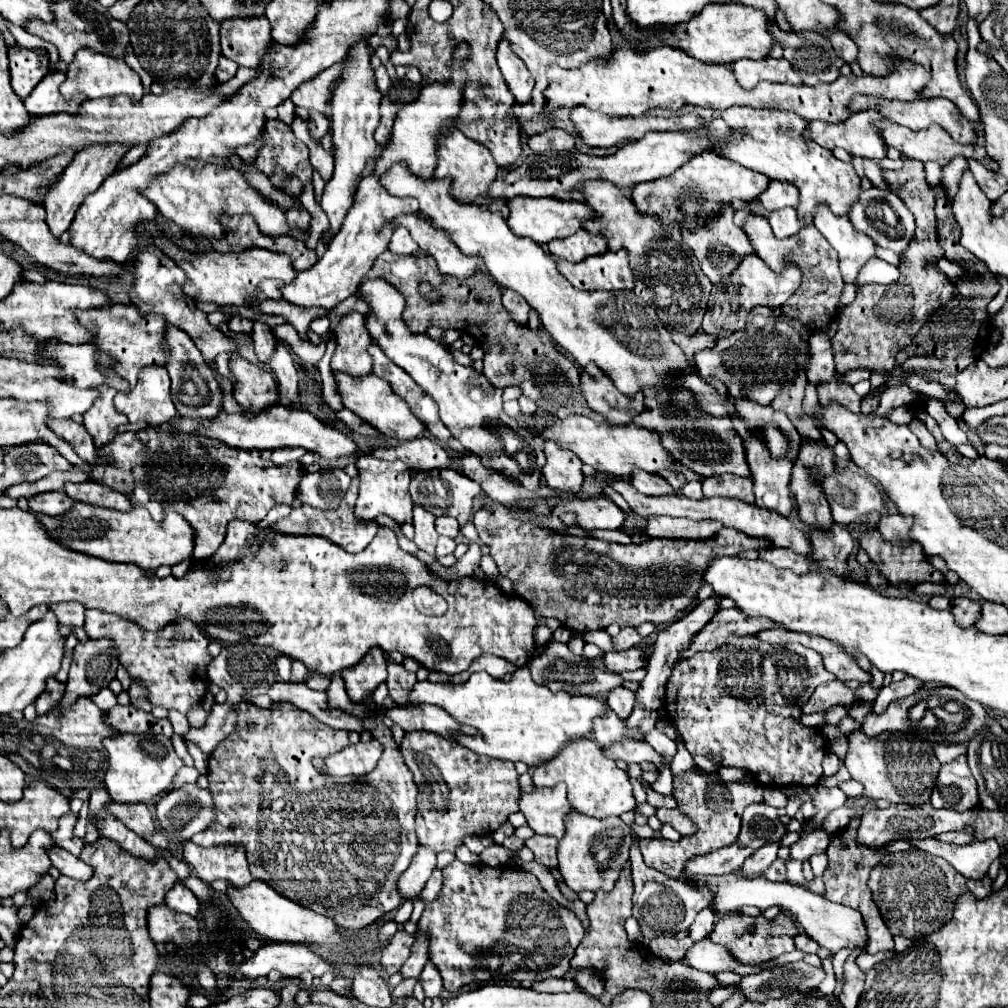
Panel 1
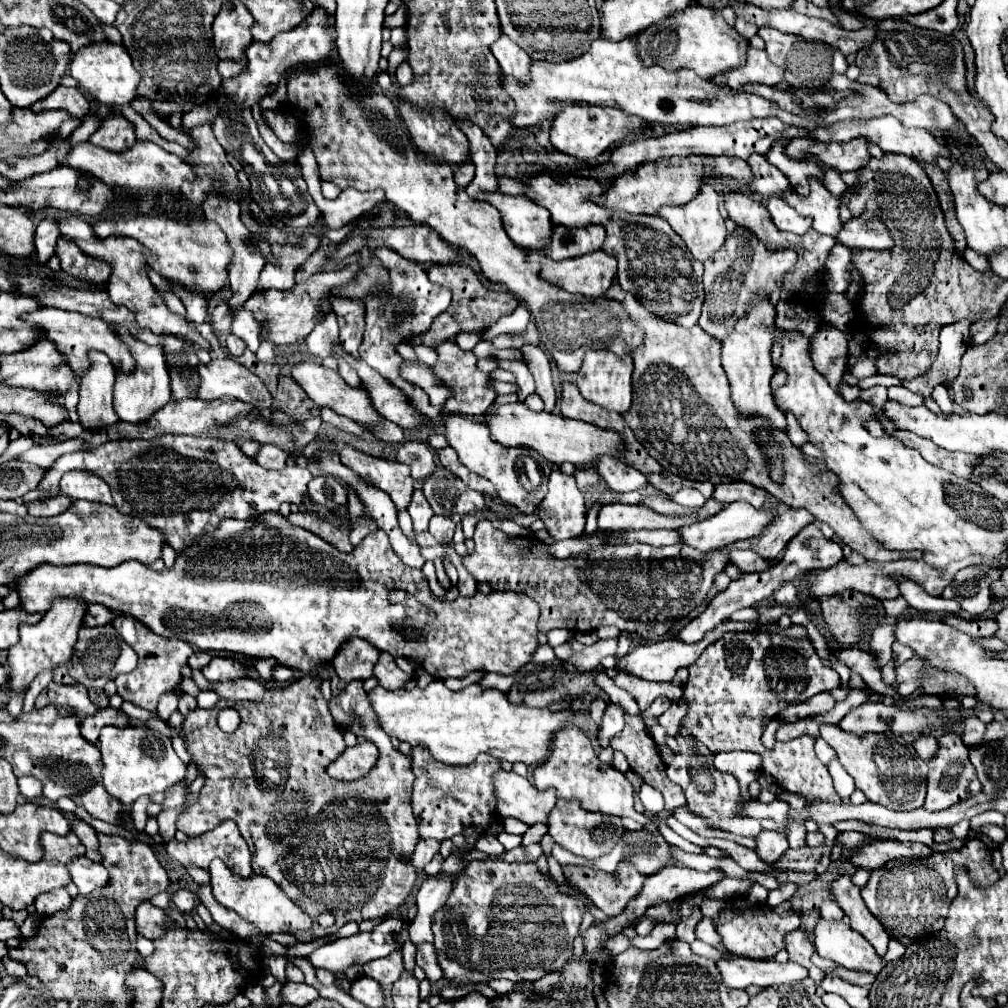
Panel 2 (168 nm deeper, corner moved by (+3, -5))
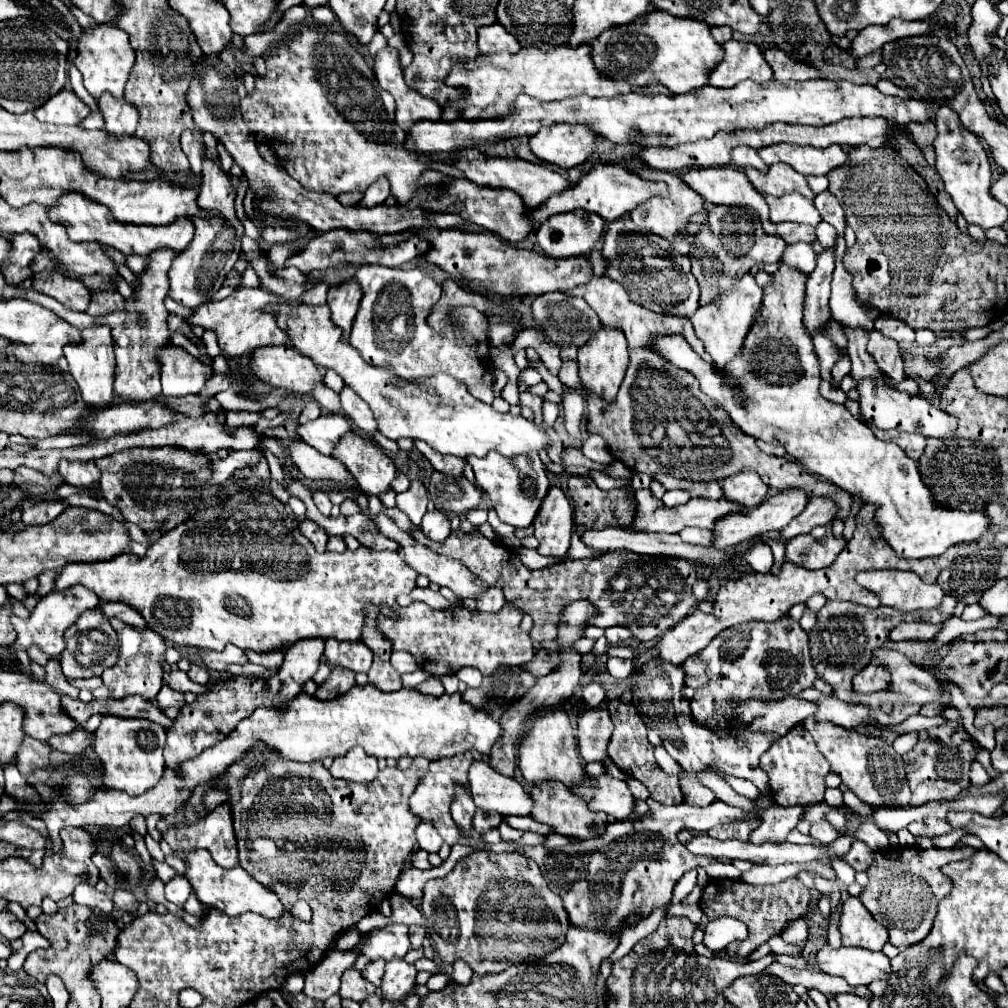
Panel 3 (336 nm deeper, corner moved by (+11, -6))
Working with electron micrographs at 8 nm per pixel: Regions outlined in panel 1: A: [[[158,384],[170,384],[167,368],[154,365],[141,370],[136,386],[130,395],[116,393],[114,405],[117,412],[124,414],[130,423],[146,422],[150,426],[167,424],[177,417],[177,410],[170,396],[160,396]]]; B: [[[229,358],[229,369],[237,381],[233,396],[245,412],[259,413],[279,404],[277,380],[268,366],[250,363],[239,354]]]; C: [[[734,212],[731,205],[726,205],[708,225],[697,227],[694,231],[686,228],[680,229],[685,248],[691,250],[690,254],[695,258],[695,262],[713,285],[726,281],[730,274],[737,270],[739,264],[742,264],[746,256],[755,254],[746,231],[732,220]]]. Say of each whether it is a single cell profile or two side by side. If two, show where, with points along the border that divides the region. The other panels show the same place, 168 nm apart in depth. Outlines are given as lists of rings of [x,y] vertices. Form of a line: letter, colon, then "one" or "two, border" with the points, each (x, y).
A: one
B: one
C: one

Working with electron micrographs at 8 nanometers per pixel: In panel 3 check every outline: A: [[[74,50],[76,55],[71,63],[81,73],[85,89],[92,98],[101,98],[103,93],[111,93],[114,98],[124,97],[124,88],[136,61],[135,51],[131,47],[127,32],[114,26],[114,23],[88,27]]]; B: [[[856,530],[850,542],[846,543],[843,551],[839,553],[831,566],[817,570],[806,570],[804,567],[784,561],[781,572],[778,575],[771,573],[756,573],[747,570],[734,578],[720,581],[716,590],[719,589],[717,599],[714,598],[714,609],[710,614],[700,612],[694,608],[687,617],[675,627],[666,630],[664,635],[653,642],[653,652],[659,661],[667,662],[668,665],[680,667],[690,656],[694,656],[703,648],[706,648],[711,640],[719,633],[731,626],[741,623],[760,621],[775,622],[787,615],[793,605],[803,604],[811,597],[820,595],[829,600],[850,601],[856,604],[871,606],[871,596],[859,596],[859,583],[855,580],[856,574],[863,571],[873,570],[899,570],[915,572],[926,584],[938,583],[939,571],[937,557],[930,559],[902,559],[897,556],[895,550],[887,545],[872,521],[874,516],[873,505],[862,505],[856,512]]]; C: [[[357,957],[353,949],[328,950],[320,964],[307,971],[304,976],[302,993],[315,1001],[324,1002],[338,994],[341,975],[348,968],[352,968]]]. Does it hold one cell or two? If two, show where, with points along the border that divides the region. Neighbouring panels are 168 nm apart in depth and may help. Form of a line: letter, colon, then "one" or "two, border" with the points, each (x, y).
A: one
B: one
C: one

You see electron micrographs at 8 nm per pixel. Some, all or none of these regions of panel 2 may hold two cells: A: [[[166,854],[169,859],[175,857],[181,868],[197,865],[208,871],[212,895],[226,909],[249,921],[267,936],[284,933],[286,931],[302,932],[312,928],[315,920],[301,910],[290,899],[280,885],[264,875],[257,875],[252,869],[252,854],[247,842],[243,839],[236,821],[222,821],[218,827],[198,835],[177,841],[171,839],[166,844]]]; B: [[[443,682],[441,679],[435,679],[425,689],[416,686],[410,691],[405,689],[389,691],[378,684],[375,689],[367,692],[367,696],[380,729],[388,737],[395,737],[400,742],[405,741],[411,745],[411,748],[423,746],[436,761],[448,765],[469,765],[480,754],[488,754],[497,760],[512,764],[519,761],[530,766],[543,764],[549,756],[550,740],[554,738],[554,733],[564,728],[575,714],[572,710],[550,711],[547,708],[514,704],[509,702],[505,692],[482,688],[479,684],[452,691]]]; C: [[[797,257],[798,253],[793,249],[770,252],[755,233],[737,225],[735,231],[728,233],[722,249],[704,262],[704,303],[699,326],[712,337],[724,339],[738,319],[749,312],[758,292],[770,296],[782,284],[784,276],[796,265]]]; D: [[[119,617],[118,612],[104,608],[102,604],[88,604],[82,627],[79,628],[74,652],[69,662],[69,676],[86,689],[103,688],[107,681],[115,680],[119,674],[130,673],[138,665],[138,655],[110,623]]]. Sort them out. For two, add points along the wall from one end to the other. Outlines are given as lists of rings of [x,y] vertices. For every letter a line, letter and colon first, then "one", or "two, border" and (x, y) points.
A: two, border (207, 870), (209, 863), (217, 857), (240, 876), (248, 876), (253, 872)
B: one
C: one
D: two, border (109, 624), (95, 625), (82, 626)

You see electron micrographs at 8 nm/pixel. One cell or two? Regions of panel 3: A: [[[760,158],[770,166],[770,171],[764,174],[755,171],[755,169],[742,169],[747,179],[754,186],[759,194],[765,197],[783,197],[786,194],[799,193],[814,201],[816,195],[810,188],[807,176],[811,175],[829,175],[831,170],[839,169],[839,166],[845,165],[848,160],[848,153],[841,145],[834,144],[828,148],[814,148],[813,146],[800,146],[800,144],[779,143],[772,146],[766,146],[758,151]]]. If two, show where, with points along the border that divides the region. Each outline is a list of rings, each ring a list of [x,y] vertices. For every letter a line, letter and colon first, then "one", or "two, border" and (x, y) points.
A: two, border (770, 167), (773, 163), (777, 162), (787, 163), (805, 177)

